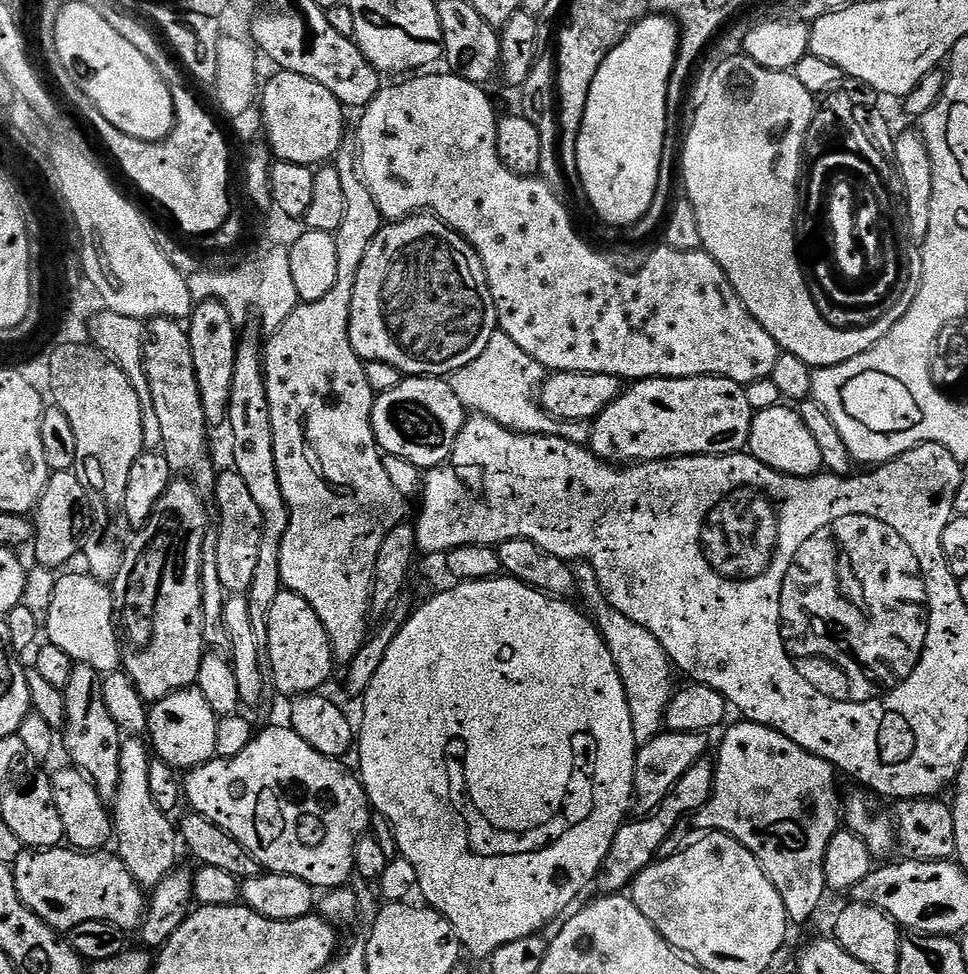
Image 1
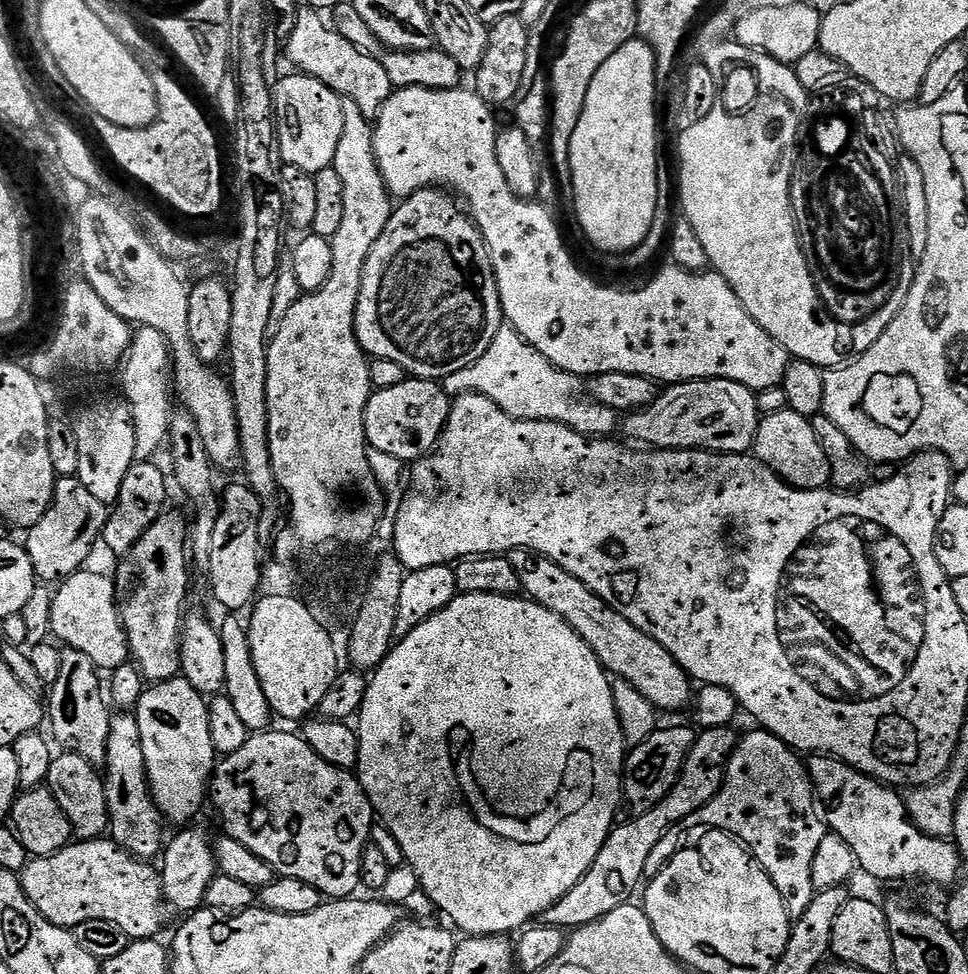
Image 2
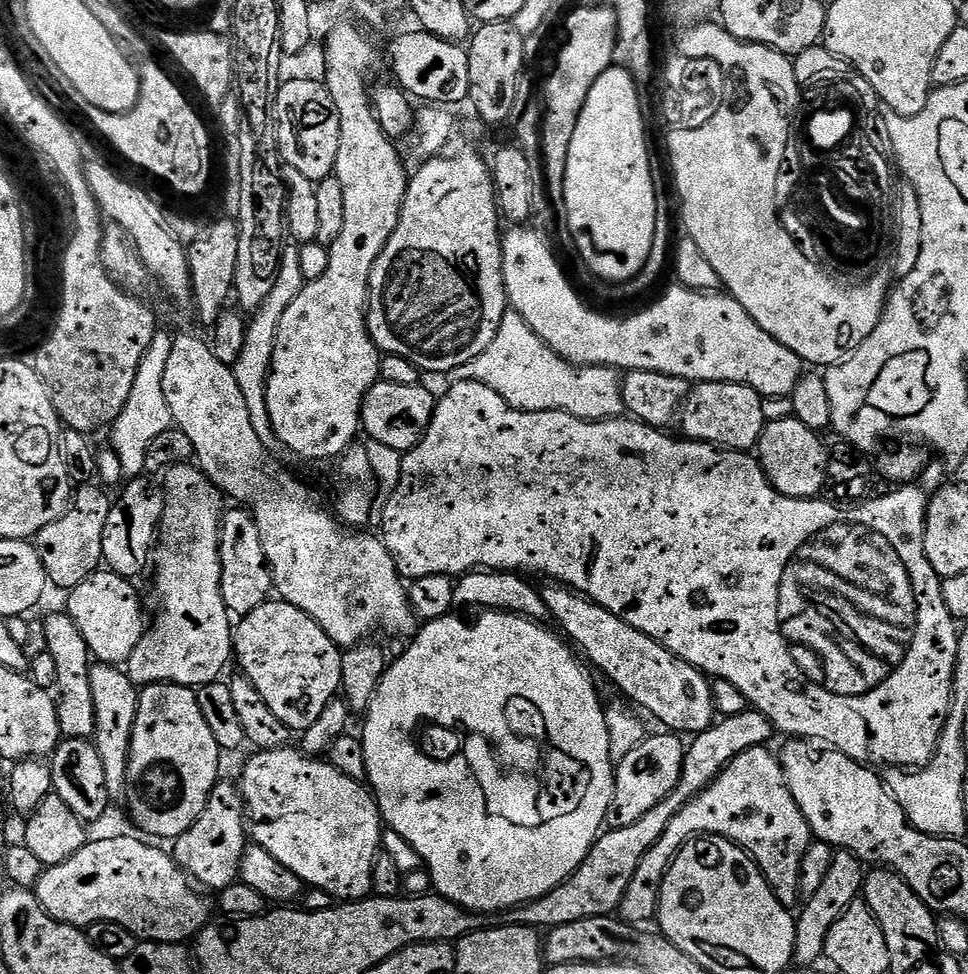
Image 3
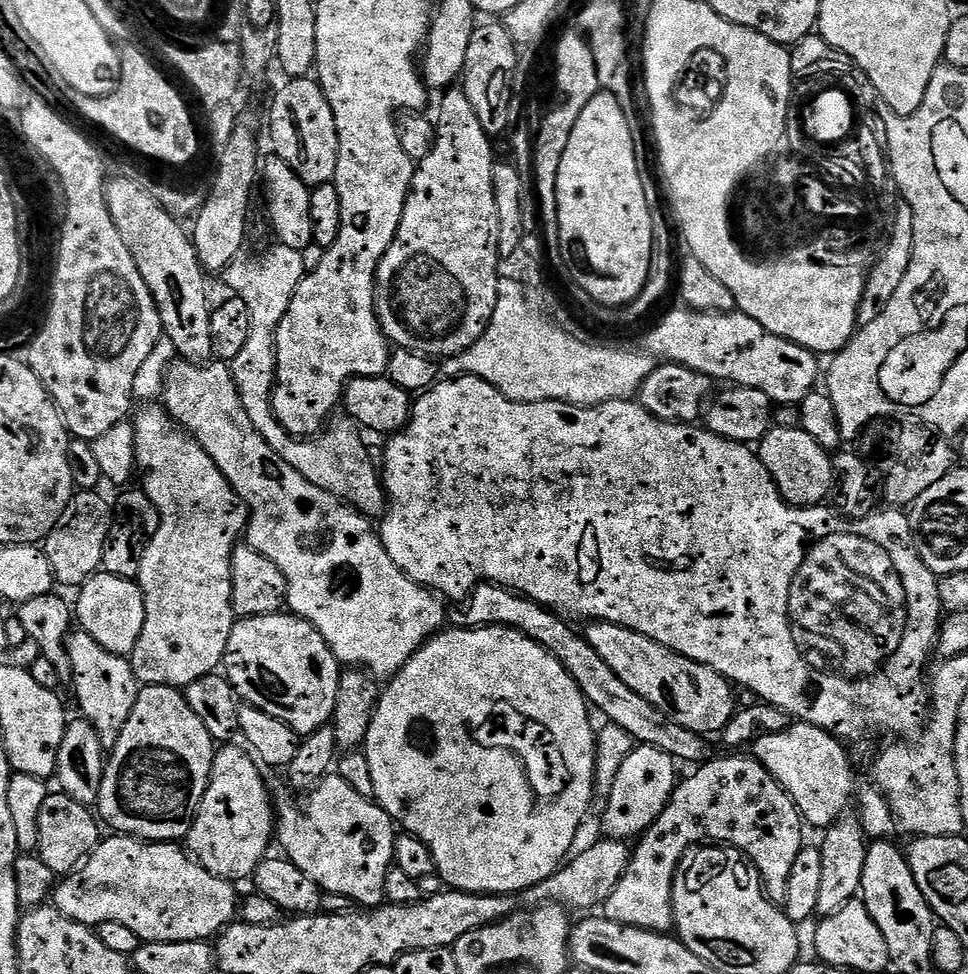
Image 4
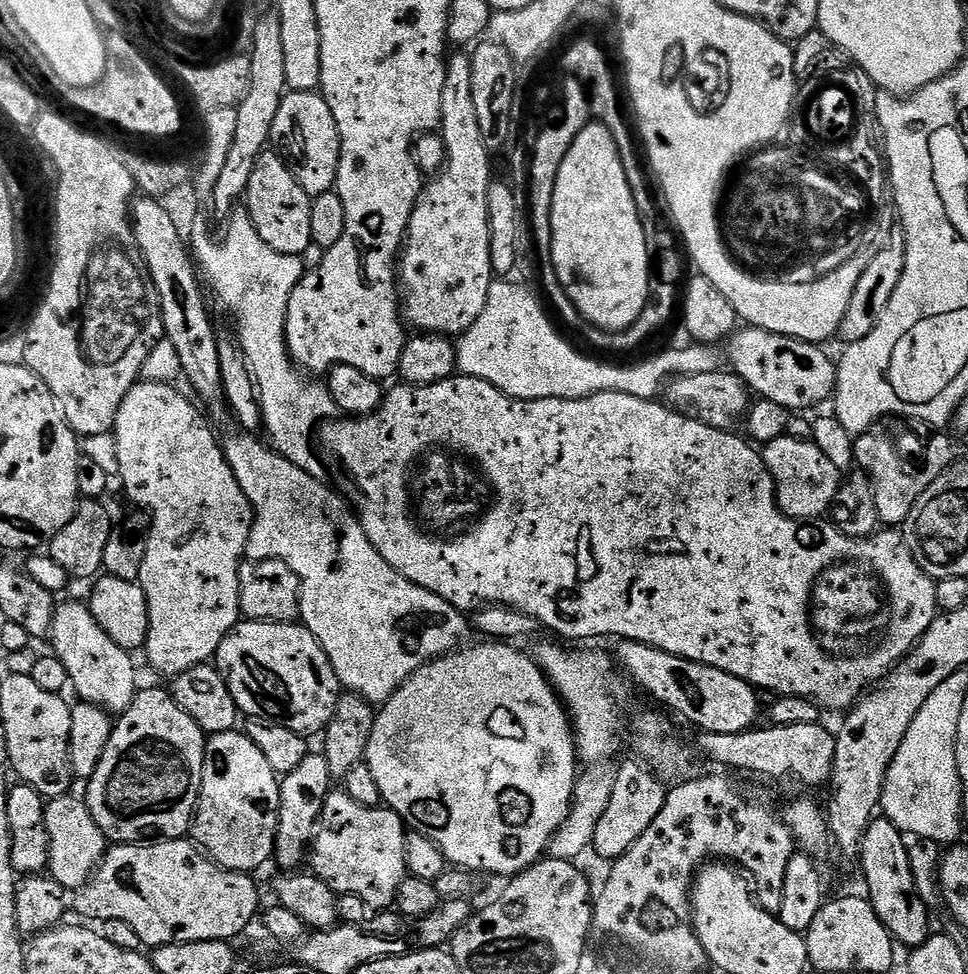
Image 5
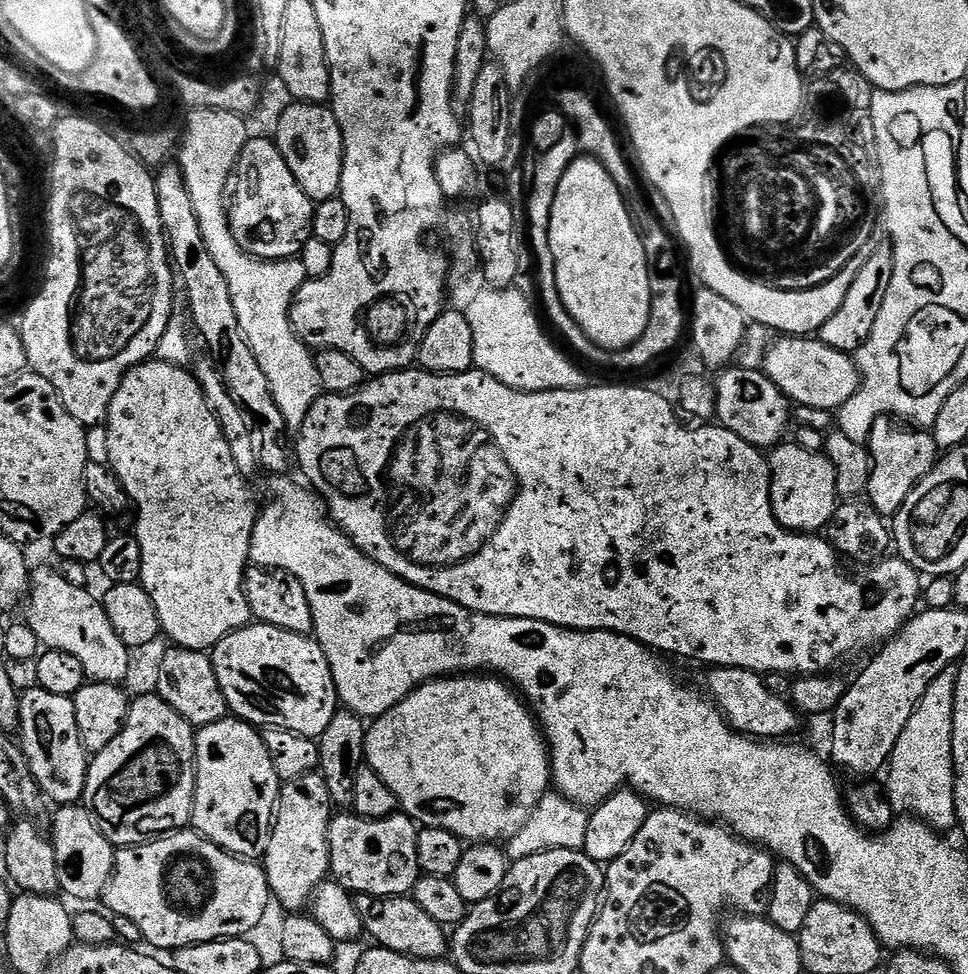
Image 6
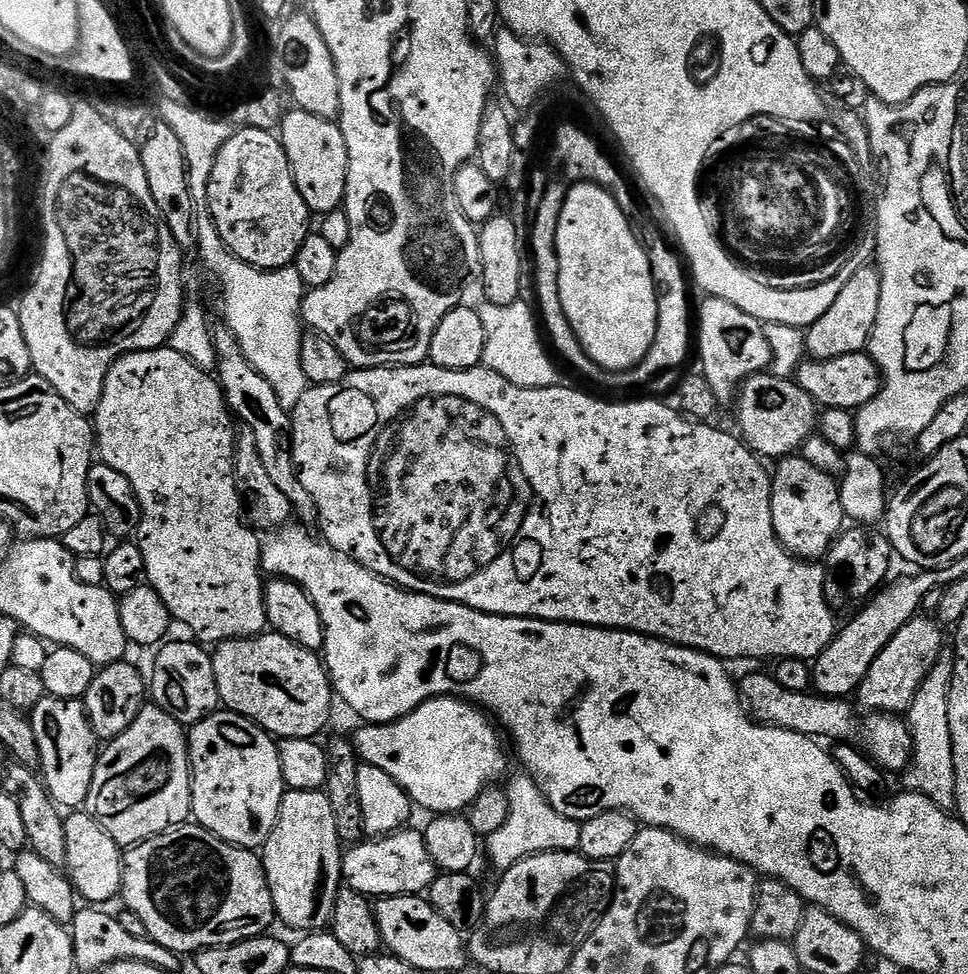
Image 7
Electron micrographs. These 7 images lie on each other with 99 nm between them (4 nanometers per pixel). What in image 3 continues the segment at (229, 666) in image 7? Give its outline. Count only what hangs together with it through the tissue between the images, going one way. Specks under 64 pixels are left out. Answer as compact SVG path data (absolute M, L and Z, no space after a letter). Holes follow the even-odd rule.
M279 598L269 599L268 603L258 606L250 614L246 614L234 628L234 660L240 663L239 671L262 694L266 706L286 722L293 733L302 734L322 715L322 710L332 700L337 699L341 691L340 679L342 678L342 652L337 644L328 637L298 606L288 604Z

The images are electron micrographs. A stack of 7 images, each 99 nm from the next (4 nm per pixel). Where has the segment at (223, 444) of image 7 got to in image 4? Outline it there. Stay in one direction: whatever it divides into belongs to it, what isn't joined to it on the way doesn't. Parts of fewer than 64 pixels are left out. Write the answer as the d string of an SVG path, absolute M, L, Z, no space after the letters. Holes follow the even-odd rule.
M144 406L134 416L136 429L136 472L138 484L154 502L160 515L160 525L142 554L138 583L146 602L146 622L142 638L134 646L132 669L141 685L161 684L181 690L198 678L211 676L224 663L226 642L234 623L232 610L232 551L241 543L248 527L248 508L230 486L230 482L214 466L210 454L202 450L197 440L174 423L160 406Z

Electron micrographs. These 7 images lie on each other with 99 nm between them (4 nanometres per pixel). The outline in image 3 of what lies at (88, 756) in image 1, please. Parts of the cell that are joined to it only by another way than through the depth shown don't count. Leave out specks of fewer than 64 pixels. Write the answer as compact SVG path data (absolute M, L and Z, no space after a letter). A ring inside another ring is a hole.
M67 611L52 612L49 616L45 615L43 621L47 652L50 658L54 658L54 666L58 669L52 700L58 710L61 737L69 740L95 737L94 694L90 694L90 670L94 660L86 646L86 638L82 638L82 630L78 630L74 618Z

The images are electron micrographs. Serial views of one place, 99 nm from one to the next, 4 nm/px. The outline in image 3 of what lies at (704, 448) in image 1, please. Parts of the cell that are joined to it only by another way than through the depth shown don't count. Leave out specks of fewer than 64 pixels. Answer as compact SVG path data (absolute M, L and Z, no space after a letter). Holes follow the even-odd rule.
M697 383L680 410L679 431L690 440L701 440L704 444L715 444L725 450L748 452L759 445L766 423L762 414L763 401L763 396L745 384Z

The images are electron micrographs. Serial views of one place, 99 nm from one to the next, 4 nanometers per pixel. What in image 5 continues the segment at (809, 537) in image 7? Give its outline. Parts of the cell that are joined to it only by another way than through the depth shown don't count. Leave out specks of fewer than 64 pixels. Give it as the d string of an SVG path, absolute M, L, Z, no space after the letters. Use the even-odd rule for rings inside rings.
M785 434L763 445L762 455L764 465L768 467L768 473L772 475L772 482L776 486L776 504L784 511L785 516L801 522L816 522L823 517L820 516L823 512L825 515L831 509L832 499L838 494L842 483L842 473L837 466L834 466L834 462L830 462L830 458L826 458L826 454L822 454L822 450L818 450L818 446L813 444L811 440L799 440Z

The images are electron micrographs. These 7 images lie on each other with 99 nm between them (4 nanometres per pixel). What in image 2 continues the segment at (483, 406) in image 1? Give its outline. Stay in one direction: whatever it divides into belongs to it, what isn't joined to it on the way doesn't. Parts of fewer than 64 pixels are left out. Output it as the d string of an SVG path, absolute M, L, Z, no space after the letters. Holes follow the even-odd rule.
M510 326L500 327L498 334L494 334L494 342L486 346L486 354L482 354L478 362L466 370L454 370L454 374L445 376L442 383L444 393L449 398L476 392L490 398L494 406L515 420L558 422L593 438L611 437L612 431L618 428L618 413L610 406L602 406L602 402L592 399L581 377L554 366L542 353L534 350L534 346L530 346L530 342L526 342L518 330Z

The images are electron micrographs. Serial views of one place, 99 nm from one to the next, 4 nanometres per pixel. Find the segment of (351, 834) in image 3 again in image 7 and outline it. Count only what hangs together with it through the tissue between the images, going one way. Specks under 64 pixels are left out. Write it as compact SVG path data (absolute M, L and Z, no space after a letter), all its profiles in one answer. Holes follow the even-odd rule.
M408 831L392 832L389 836L379 838L364 838L351 845L342 856L343 883L369 898L418 896L427 893L429 886L437 878L438 869L424 845L423 831Z

